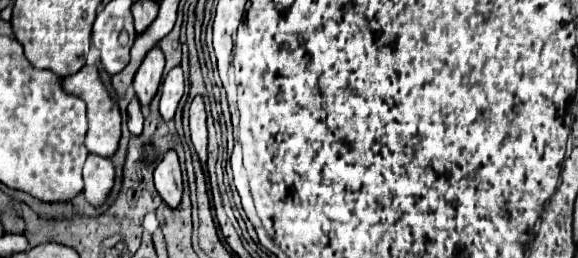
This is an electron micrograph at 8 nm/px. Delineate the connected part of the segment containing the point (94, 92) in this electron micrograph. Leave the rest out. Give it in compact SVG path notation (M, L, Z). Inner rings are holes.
M86 64L84 68L80 68L80 72L62 78L62 88L68 94L74 94L78 98L82 98L88 106L88 132L86 132L86 148L92 154L100 154L100 156L112 156L118 148L118 140L120 140L120 112L118 106L112 102L112 98L108 96L108 90L104 88L98 70L94 64Z

